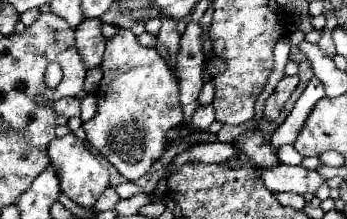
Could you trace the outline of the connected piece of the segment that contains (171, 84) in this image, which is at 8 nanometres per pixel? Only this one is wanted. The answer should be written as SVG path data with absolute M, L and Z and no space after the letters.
M118 29L116 37L106 43L104 61L100 67L104 71L104 77L96 95L102 97L98 97L98 111L94 119L84 123L86 137L88 143L118 169L120 175L124 175L128 181L136 181L146 175L166 151L168 131L184 123L184 113L178 101L178 81L172 77L172 69L168 69L164 57L160 57L154 47L140 45L130 29Z

